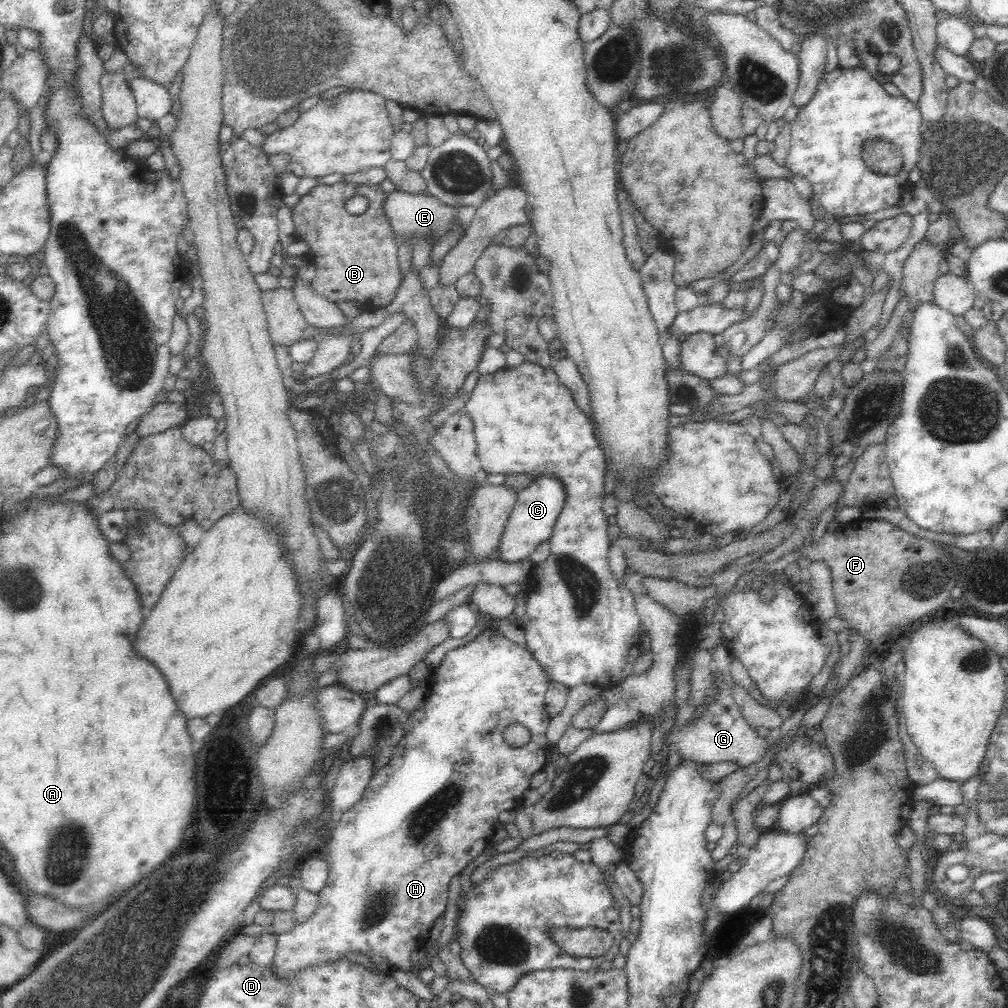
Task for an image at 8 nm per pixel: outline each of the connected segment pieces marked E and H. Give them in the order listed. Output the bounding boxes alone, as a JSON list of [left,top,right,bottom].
[[382,190,475,250],[270,628,551,983]]

